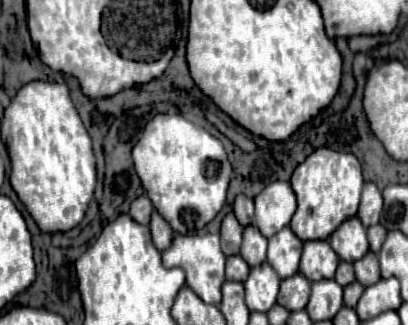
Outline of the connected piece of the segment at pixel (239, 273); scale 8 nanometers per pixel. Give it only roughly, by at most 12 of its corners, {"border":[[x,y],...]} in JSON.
{"border":[[240,255],[226,259],[226,279],[244,281],[250,267]]}

